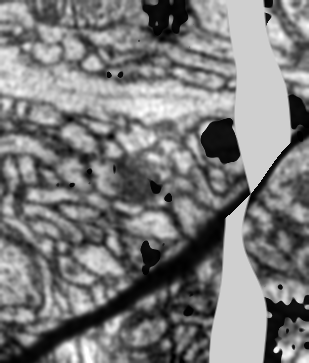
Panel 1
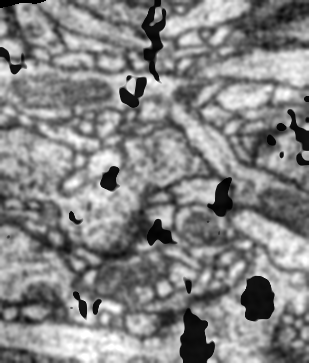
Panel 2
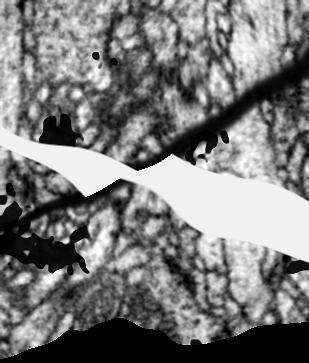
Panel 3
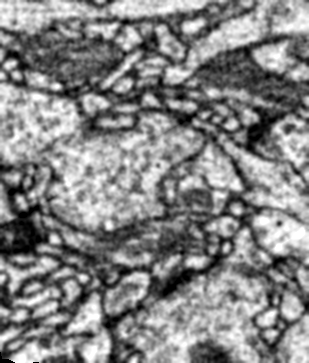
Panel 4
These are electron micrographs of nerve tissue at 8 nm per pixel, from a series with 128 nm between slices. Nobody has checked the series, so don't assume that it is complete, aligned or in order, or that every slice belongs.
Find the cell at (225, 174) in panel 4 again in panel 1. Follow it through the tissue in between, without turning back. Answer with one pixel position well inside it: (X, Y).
(154, 225)

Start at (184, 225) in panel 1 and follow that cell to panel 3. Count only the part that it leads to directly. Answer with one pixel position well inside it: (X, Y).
(100, 232)

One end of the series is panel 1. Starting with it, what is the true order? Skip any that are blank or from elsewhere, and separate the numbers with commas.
1, 3, 2, 4

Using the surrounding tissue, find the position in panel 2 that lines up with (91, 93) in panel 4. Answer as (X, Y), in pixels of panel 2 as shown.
(95, 125)

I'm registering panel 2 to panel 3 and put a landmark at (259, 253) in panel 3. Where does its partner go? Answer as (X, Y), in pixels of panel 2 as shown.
(249, 56)

